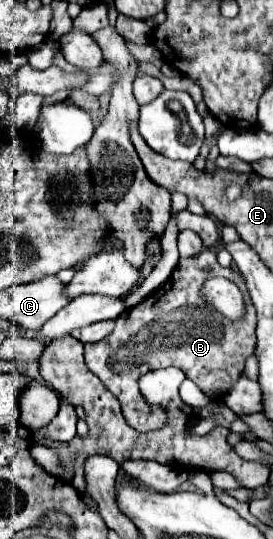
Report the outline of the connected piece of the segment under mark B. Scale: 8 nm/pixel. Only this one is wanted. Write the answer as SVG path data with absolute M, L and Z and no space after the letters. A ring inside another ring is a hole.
M203 250L201 254L179 262L169 282L161 284L141 304L125 310L117 318L115 332L109 338L85 344L85 364L121 402L127 424L137 432L151 432L167 424L167 414L161 406L147 406L137 380L149 370L175 366L181 368L203 394L213 400L223 400L223 394L227 394L229 386L237 382L245 368L245 360L255 350L255 326L255 308L241 274L233 268L223 268L213 250ZM213 276L223 276L235 282L243 292L245 314L239 322L225 318L201 298L201 286Z

